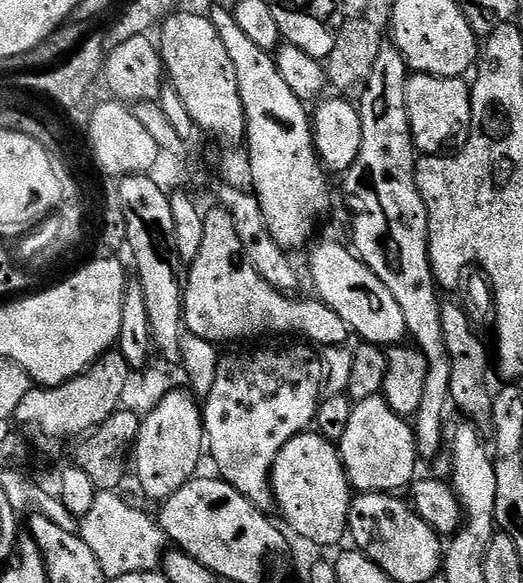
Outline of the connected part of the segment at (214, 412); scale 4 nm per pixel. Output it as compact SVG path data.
M288 342L285 348L252 348L249 352L221 355L216 361L213 386L202 404L206 452L216 463L219 479L226 481L238 494L261 510L273 507L270 491L272 467L286 442L316 423L316 413L326 392L326 368L316 357L317 349L304 342Z

